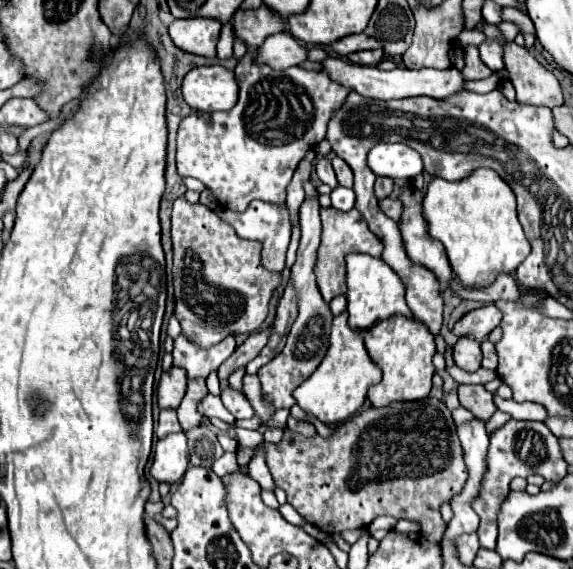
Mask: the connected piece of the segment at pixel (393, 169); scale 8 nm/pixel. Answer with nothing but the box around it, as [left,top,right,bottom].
[368,143,422,179]

